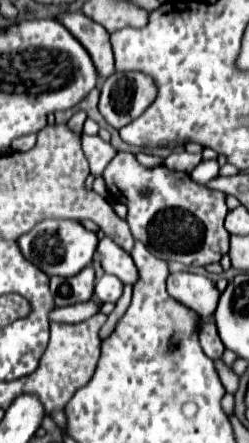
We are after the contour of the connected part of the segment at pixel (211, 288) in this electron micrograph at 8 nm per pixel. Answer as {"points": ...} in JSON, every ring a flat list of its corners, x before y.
{"points":[[171,273,167,279,167,291,177,303,197,311,201,319,213,315,219,301,219,291,213,281,193,273]]}

